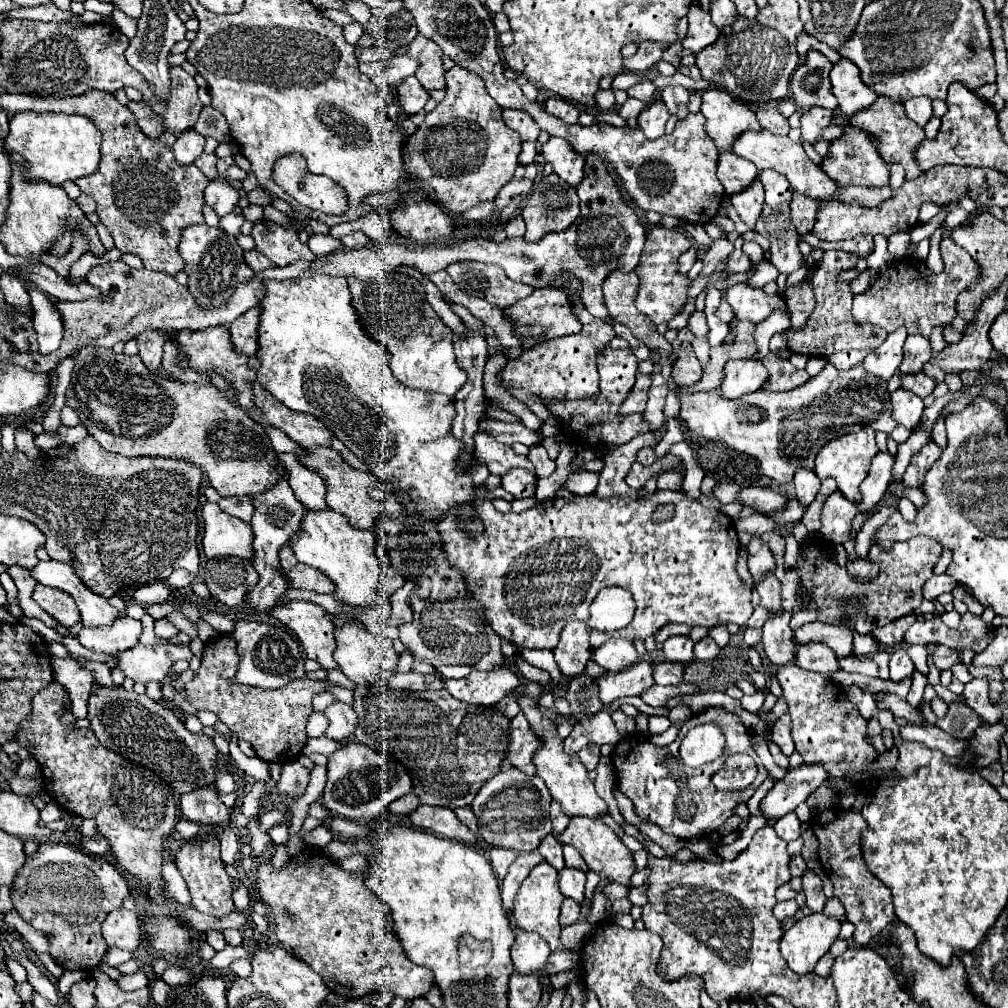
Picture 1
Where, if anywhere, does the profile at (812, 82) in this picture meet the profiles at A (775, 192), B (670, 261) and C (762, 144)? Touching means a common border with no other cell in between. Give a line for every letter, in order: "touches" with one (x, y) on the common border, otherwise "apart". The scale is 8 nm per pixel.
A: apart
B: apart
C: apart

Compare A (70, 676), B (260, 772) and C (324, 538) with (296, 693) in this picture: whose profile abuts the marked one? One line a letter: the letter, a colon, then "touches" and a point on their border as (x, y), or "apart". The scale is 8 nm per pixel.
A: apart
B: touches (262, 760)
C: apart

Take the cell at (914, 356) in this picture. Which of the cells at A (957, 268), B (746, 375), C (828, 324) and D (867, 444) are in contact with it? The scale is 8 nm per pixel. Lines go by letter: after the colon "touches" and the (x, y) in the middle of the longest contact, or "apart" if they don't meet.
A: touches (919, 334)
B: apart
C: apart
D: apart

